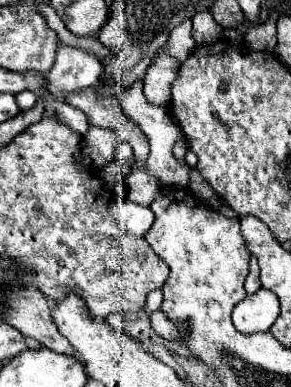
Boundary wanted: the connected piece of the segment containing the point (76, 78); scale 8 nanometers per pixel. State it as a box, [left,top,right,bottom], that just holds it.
[46,46,102,102]

